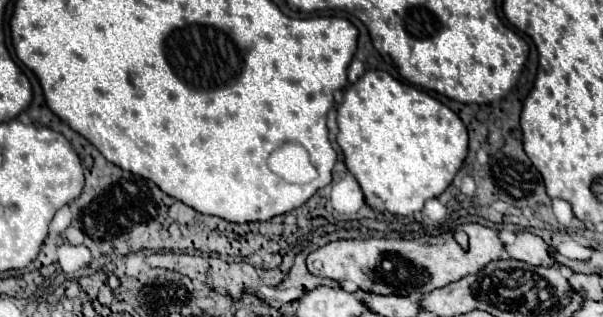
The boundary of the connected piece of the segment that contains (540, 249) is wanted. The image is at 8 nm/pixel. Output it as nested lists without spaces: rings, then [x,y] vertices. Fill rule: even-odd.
[[[517,232],[517,240],[513,244],[505,244],[505,252],[513,260],[521,260],[533,266],[555,266],[555,262],[549,256],[549,246],[531,232]]]

